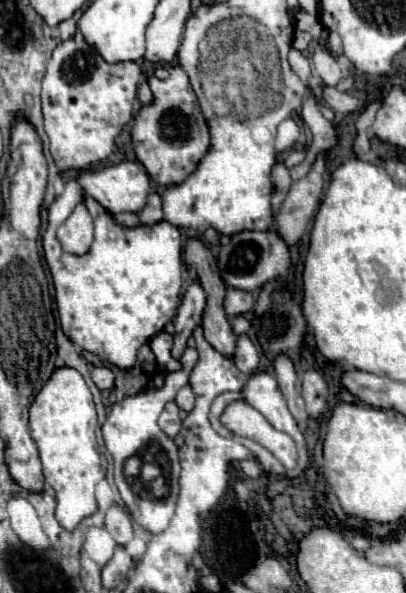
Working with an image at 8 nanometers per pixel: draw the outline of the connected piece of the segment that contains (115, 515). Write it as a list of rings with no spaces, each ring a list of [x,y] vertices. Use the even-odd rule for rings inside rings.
[[[113,505],[109,511],[107,511],[107,517],[105,517],[105,529],[113,535],[113,539],[119,543],[119,545],[127,545],[133,537],[133,529],[131,529],[131,517],[125,509],[121,509],[119,505]]]

